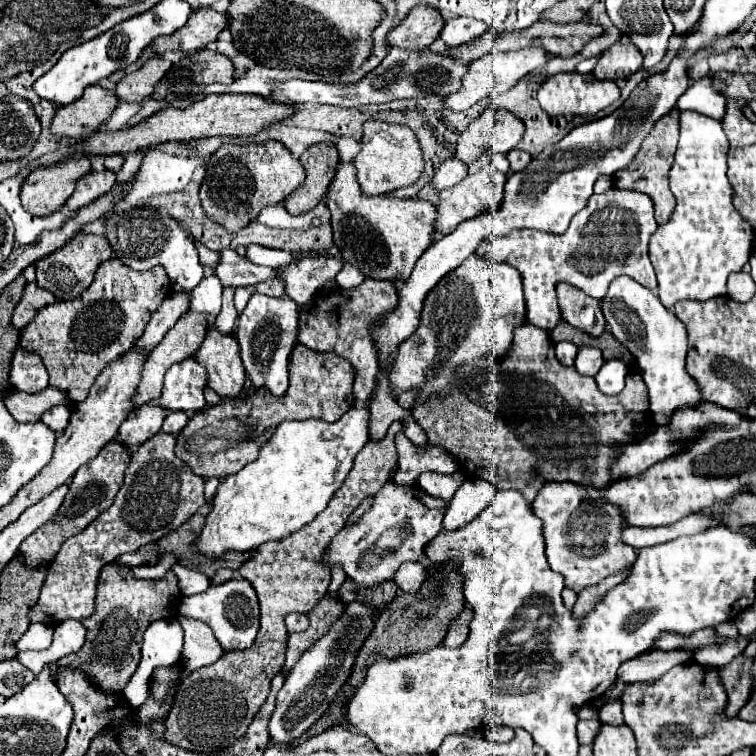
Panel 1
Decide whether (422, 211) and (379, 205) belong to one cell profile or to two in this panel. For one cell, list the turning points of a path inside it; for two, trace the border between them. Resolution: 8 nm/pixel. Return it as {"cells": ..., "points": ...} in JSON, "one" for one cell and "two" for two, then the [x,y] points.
{"cells":"one","points":[[401,213]]}

